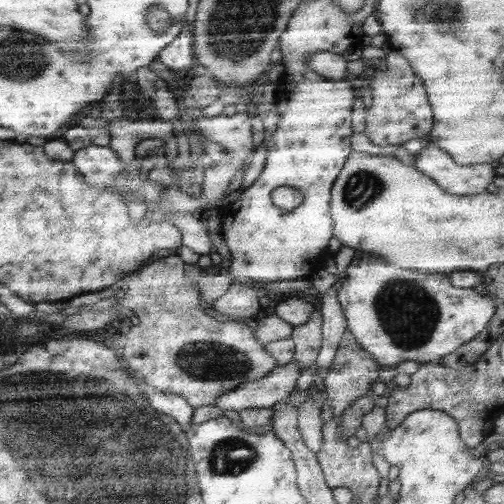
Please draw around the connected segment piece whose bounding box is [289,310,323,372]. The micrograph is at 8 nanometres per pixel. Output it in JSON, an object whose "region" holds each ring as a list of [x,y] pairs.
{"region":[[[315,310],[313,316],[309,316],[307,324],[293,328],[293,334],[289,336],[295,344],[295,354],[291,362],[297,362],[301,366],[301,372],[307,370],[317,360],[317,354],[321,348],[321,324],[323,320]]]}

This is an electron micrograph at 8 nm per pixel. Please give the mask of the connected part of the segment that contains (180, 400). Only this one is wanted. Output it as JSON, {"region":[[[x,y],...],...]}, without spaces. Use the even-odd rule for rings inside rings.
{"region":[[[137,378],[137,384],[143,388],[143,394],[147,396],[147,400],[151,402],[151,406],[155,406],[159,412],[171,416],[173,420],[177,420],[185,430],[193,428],[193,412],[195,412],[195,406],[191,406],[187,402],[187,398],[183,396],[177,396],[177,394],[171,394],[171,392],[161,392],[157,390],[155,386],[149,386],[145,384],[141,378]]]}

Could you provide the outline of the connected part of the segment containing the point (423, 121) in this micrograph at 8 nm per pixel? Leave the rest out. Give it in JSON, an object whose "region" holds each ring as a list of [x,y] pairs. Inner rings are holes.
{"region":[[[389,52],[385,58],[385,70],[371,70],[371,106],[365,112],[365,130],[363,134],[373,142],[375,146],[387,146],[397,144],[401,146],[407,140],[413,138],[427,138],[427,134],[433,128],[433,118],[429,110],[427,94],[421,86],[421,80],[415,78],[413,70],[409,70],[409,62],[397,54]]]}

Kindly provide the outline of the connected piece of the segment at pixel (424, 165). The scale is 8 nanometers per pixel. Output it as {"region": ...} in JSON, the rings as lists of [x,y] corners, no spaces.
{"region":[[[427,144],[413,162],[415,170],[427,176],[439,190],[451,196],[473,196],[487,192],[487,186],[497,176],[491,164],[475,164],[475,166],[459,166],[451,160],[451,156]]]}

